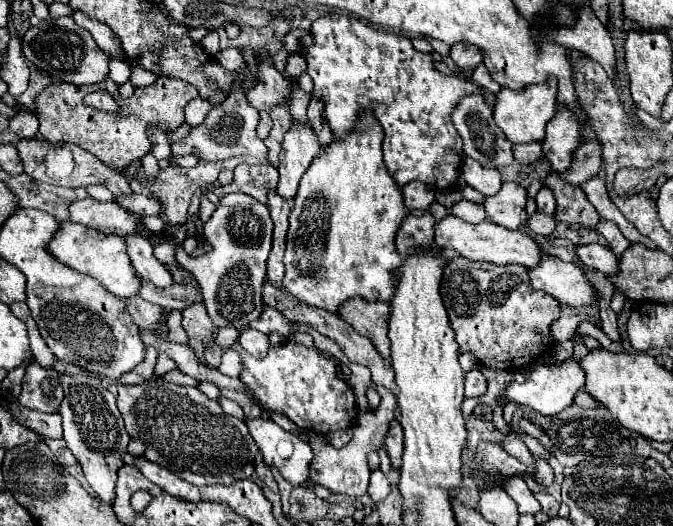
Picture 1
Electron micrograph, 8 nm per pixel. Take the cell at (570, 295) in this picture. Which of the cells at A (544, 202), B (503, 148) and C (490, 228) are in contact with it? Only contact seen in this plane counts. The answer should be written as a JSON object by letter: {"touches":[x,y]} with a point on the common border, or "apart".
{"A":"apart","B":"apart","C":{"touches":[538,262]}}

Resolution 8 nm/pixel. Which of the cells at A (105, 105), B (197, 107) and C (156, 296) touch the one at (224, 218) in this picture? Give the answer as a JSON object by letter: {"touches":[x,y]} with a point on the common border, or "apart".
{"A":"apart","B":"apart","C":{"touches":[199,291]}}

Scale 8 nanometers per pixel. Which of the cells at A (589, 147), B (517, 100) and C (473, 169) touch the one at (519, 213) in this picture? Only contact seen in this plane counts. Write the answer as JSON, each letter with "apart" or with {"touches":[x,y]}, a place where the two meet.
{"A":"apart","B":"apart","C":{"touches":[496,193]}}

